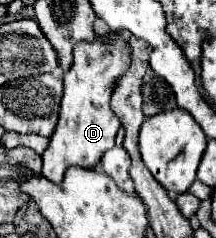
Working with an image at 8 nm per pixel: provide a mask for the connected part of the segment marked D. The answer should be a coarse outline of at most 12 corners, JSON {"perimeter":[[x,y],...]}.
{"perimeter":[[129,42],[73,48],[41,174],[93,168],[115,146],[113,84]]}

